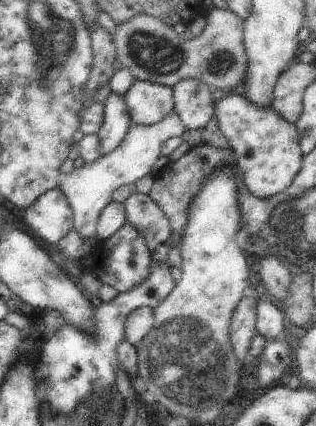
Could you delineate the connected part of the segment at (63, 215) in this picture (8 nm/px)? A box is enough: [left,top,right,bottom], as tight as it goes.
[21,187,73,244]

